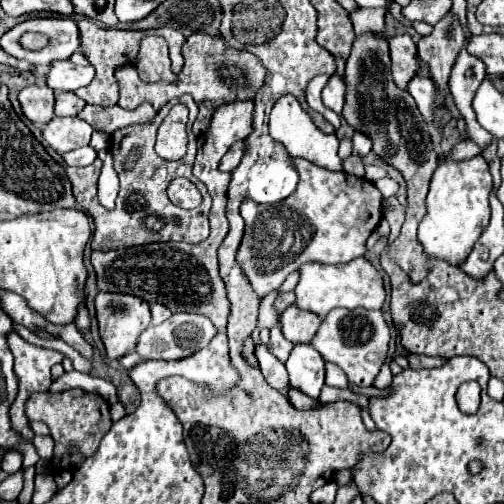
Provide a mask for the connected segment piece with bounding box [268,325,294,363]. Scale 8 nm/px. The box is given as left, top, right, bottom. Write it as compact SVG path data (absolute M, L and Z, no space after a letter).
M280 325L272 327L272 331L270 331L270 343L268 343L270 353L272 353L274 357L278 357L282 363L286 363L286 359L288 359L292 347L294 347L294 343L288 343L288 341L286 341L286 337L284 337L282 331L280 331Z

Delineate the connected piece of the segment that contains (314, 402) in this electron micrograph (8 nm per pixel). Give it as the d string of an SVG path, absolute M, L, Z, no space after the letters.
M290 389L290 401L292 401L292 405L294 405L296 409L302 409L302 411L304 411L304 409L314 409L314 407L320 405L318 399L312 399L312 397L296 391L296 389Z

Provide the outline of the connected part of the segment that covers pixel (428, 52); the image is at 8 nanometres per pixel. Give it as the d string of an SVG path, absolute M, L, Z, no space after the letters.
M448 13L440 25L434 27L432 35L422 37L418 41L418 57L422 63L430 67L430 75L436 83L436 91L440 93L440 101L446 97L446 87L448 87L448 77L450 69L458 57L458 51L466 45L462 27L458 19Z

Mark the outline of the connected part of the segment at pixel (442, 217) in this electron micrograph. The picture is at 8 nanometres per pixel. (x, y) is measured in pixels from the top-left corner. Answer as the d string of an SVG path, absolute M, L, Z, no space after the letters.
M482 155L468 161L442 161L432 175L430 193L426 199L428 213L418 227L418 239L424 251L434 259L444 259L458 265L480 237L480 229L488 225L488 193L492 189L492 175Z

